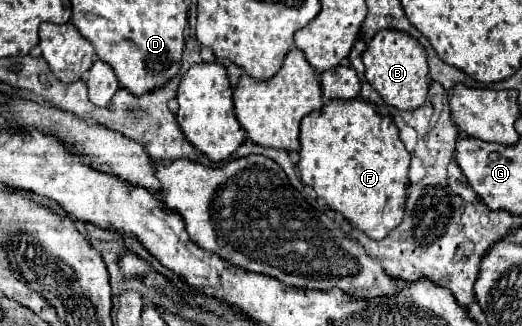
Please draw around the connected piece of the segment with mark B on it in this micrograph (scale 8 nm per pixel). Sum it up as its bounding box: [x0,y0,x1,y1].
[362,30,430,110]

